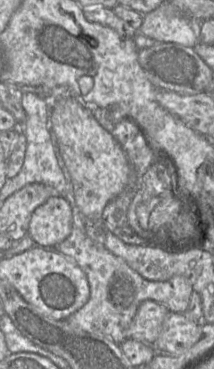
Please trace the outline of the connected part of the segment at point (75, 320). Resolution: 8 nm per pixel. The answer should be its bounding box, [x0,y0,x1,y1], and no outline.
[53,213,194,344]

